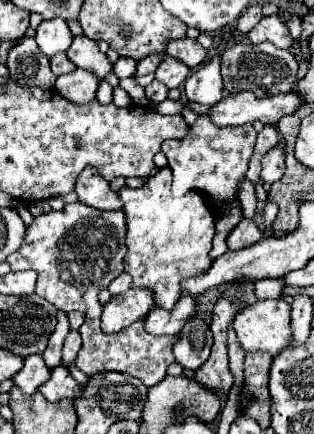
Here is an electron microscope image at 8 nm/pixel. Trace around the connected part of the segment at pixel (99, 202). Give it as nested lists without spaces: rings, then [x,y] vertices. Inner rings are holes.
[[[87,167],[79,179],[77,179],[77,187],[75,193],[79,195],[79,201],[95,207],[95,209],[123,209],[123,203],[119,199],[119,195],[111,189],[109,181],[105,181],[93,167]]]

